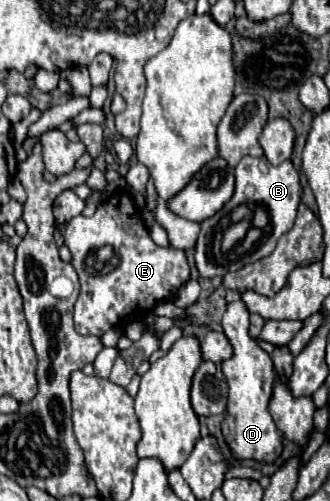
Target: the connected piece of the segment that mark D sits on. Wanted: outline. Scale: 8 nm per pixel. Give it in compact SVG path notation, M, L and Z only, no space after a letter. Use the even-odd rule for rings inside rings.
M238 300L228 304L226 314L222 316L222 328L234 348L234 354L230 360L224 360L220 364L230 386L226 414L222 420L222 434L226 444L230 446L234 460L256 460L262 464L270 464L282 454L282 436L276 430L276 424L268 412L276 370L270 354L264 352L248 334L248 324L248 310L244 302Z

